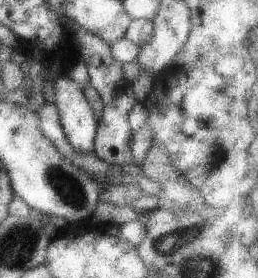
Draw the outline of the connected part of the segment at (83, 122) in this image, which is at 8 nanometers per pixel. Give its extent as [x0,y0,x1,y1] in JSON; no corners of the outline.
[53,74,99,153]

